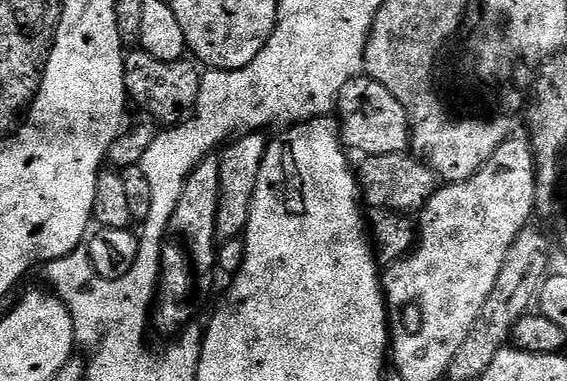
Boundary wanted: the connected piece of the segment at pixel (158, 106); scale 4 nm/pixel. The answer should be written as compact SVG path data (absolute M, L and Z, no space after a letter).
M142 50L128 51L123 62L123 77L130 103L147 112L156 122L182 121L194 109L200 75L200 69L190 59L161 62L161 58L153 58L153 54Z

